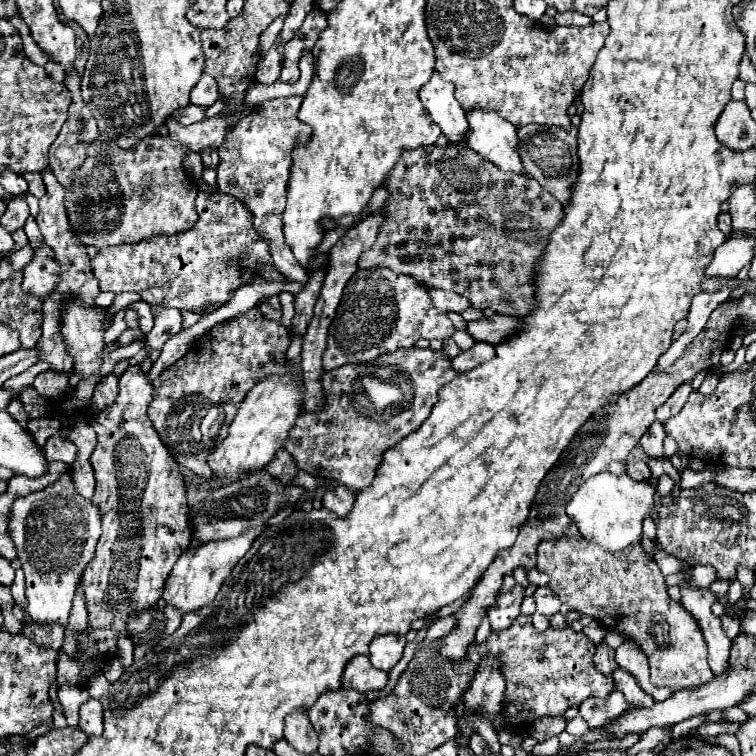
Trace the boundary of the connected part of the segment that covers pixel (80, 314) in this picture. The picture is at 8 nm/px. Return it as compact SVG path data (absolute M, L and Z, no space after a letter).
M72 300L68 302L68 308L66 312L62 314L62 334L64 334L64 342L68 344L68 352L72 354L74 358L74 370L78 374L82 374L82 378L88 378L90 374L96 374L100 372L100 358L98 358L98 352L102 352L104 348L104 342L102 342L102 318L104 318L106 310L102 308L86 308L80 300Z

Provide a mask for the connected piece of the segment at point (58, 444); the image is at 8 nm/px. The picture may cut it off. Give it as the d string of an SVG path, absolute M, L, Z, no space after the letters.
M52 436L46 444L46 454L48 454L48 460L58 460L58 462L64 462L66 466L72 466L78 450L70 440Z

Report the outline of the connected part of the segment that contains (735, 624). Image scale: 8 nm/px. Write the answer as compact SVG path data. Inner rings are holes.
M722 616L722 628L724 628L724 632L728 634L728 638L730 640L734 640L736 638L736 634L740 634L740 622L734 618L734 616Z

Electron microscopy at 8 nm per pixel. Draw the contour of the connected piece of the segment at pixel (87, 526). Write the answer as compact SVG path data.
M64 472L48 488L14 500L8 532L26 574L28 616L40 624L66 626L80 574L94 558L94 548L102 534L100 510L92 506L92 500L76 492L70 472Z

